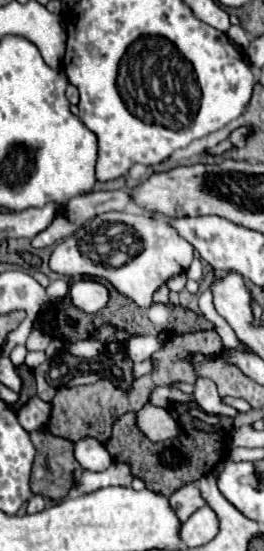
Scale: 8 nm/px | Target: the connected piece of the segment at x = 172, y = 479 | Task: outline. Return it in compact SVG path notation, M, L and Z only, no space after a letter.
M131 412L131 414L121 416L115 422L113 434L109 438L109 444L105 444L105 448L113 454L113 458L117 462L129 462L133 476L141 478L149 490L169 496L177 488L191 484L191 482L199 480L203 474L211 472L213 466L219 462L219 458L225 454L227 444L225 444L225 440L211 440L207 436L201 442L201 440L189 438L185 434L179 434L177 438L153 444L135 428L135 414Z

